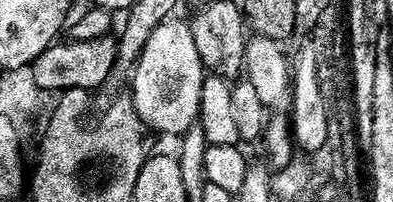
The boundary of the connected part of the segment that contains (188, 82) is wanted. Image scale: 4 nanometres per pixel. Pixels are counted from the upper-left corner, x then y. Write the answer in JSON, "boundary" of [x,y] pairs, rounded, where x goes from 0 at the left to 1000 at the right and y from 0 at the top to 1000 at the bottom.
{"boundary":[[[405,99],[397,153],[377,173],[361,267],[351,277],[351,307],[336,347],[338,381],[341,406],[333,411],[328,455],[336,465],[341,540],[374,639],[394,663],[461,668],[506,594],[519,347],[509,252],[499,252],[499,208],[491,203],[489,153],[471,99]]]}

